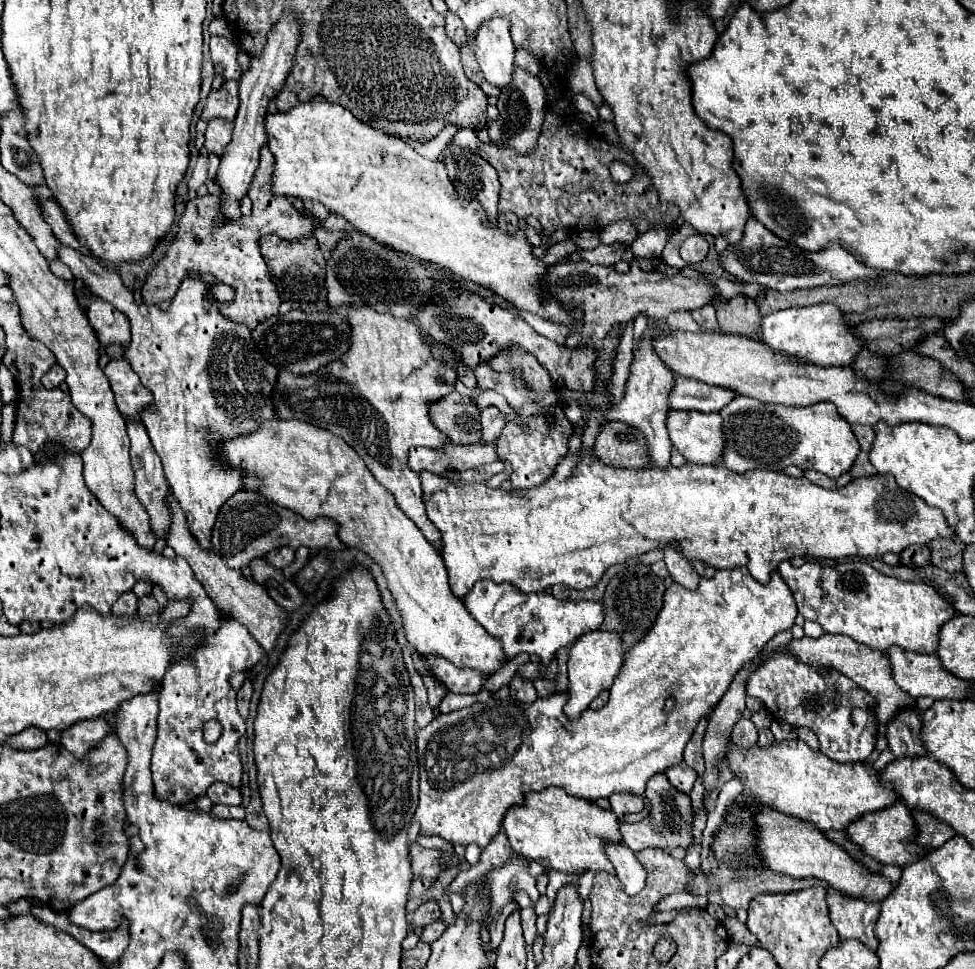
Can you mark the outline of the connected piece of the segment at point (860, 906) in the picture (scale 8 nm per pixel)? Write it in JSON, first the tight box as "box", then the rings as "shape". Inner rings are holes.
{"box":[827,889,879,951],"shape":[[[827,889],[827,905],[831,921],[839,931],[841,939],[857,939],[867,945],[871,951],[877,949],[875,941],[875,923],[879,917],[879,903],[867,903],[863,899],[853,899],[835,889]]]}

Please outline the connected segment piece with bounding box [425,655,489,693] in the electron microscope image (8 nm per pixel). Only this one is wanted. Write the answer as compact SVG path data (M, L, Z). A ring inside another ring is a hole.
M427 655L425 661L429 663L435 679L441 681L451 693L479 693L489 677L475 669L457 667L439 655Z

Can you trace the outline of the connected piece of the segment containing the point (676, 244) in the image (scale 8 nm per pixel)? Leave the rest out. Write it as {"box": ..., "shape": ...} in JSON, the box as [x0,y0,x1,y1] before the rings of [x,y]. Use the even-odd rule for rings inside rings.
{"box":[663,223,695,267],"shape":[[[683,223],[683,229],[679,229],[677,233],[669,235],[669,241],[667,241],[667,247],[663,249],[663,261],[671,267],[685,267],[687,263],[681,259],[679,255],[679,247],[681,247],[681,241],[687,239],[689,235],[695,235],[695,229],[689,225],[689,223]]]}

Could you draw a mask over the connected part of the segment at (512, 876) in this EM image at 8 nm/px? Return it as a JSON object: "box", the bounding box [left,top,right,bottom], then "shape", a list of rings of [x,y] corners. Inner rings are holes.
{"box":[487,857,541,925],"shape":[[[509,857],[501,867],[493,869],[487,877],[487,895],[491,899],[491,913],[487,919],[487,925],[493,919],[493,913],[497,913],[505,903],[513,899],[513,893],[520,887],[528,892],[530,898],[535,903],[541,896],[537,886],[536,879],[529,873],[529,865],[523,857]]]}

